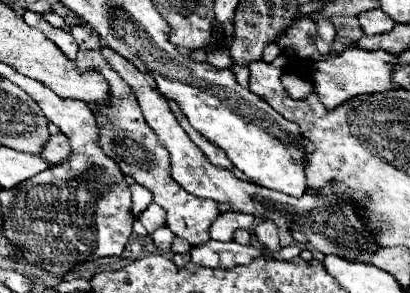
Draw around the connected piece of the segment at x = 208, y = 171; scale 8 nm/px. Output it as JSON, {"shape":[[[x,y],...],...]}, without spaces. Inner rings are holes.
{"shape":[[[107,46],[103,48],[103,56],[109,62],[109,66],[135,92],[147,124],[155,130],[155,134],[167,146],[167,150],[171,154],[171,176],[173,176],[173,180],[179,186],[183,186],[189,194],[199,196],[199,198],[211,198],[215,202],[227,202],[227,204],[231,204],[231,208],[235,212],[245,212],[245,214],[253,214],[253,216],[259,216],[259,218],[269,218],[279,228],[285,226],[289,230],[301,230],[307,236],[309,244],[313,244],[323,254],[333,252],[333,254],[339,254],[345,260],[369,262],[369,256],[373,256],[373,252],[377,250],[377,244],[373,244],[369,230],[365,228],[361,218],[355,214],[353,202],[347,200],[345,194],[333,194],[331,192],[333,184],[327,184],[319,194],[303,194],[301,198],[293,198],[293,196],[287,196],[287,194],[281,194],[281,192],[261,188],[257,184],[243,182],[233,172],[211,166],[211,162],[203,156],[203,152],[189,140],[185,130],[179,126],[177,118],[169,110],[167,100],[159,96],[153,76],[139,72],[137,68],[133,68],[133,64],[129,64],[123,56],[119,56],[117,52],[113,52]]]}

